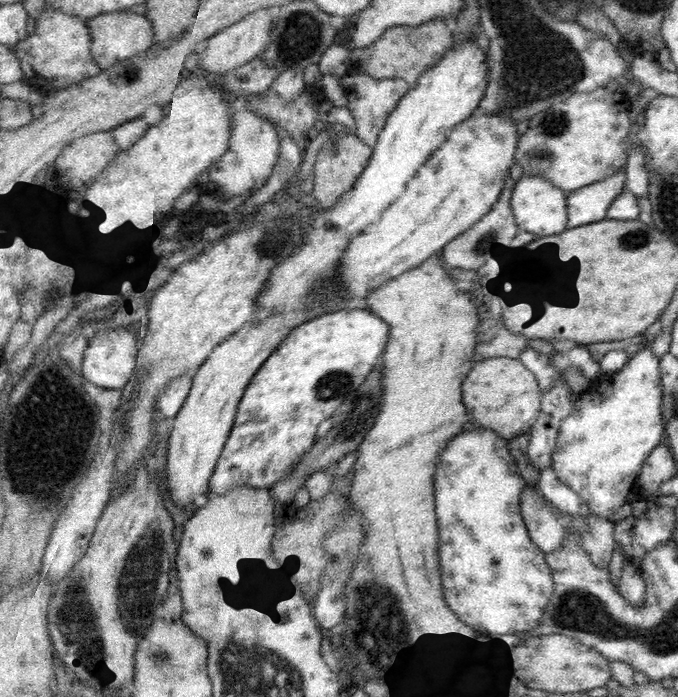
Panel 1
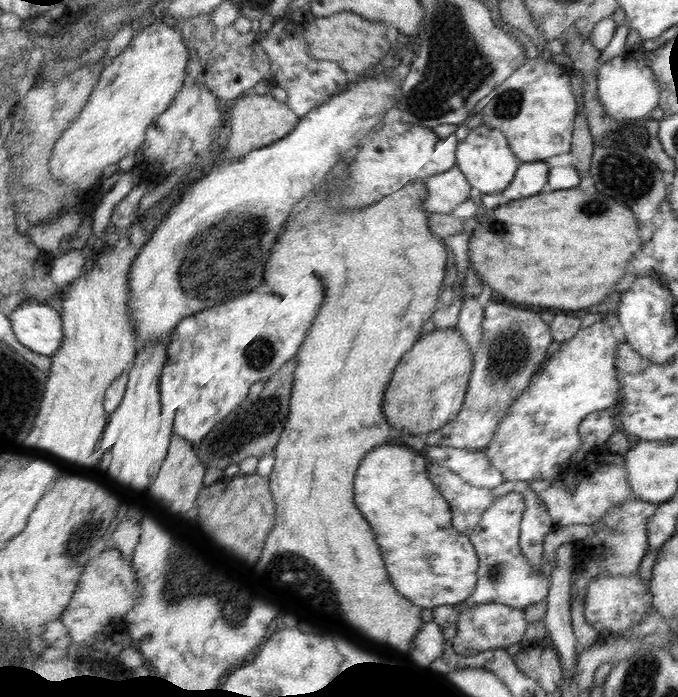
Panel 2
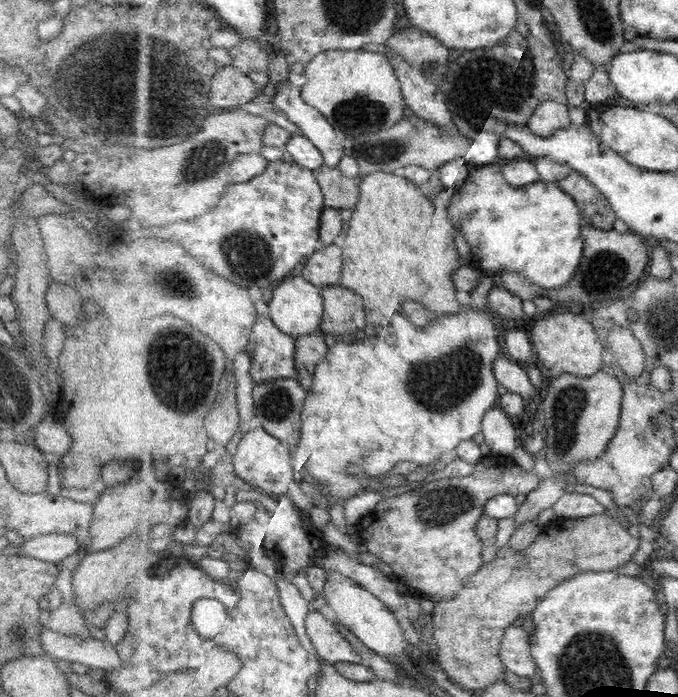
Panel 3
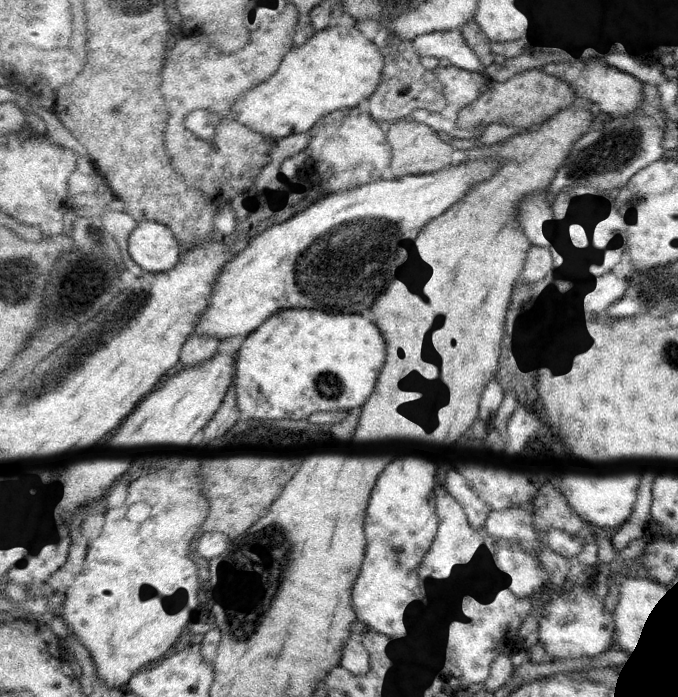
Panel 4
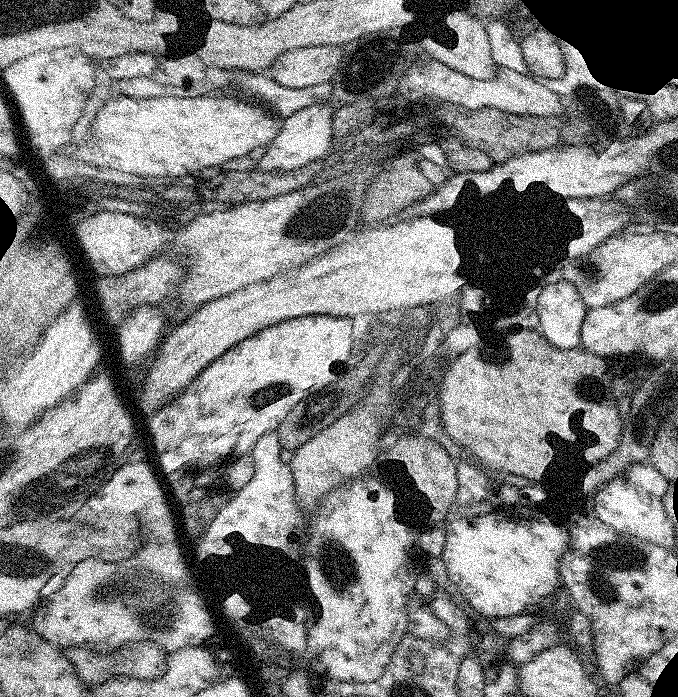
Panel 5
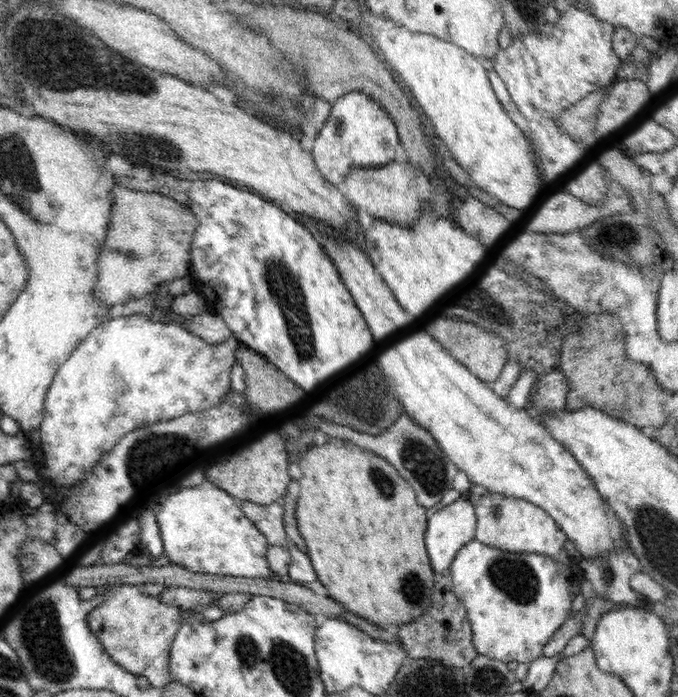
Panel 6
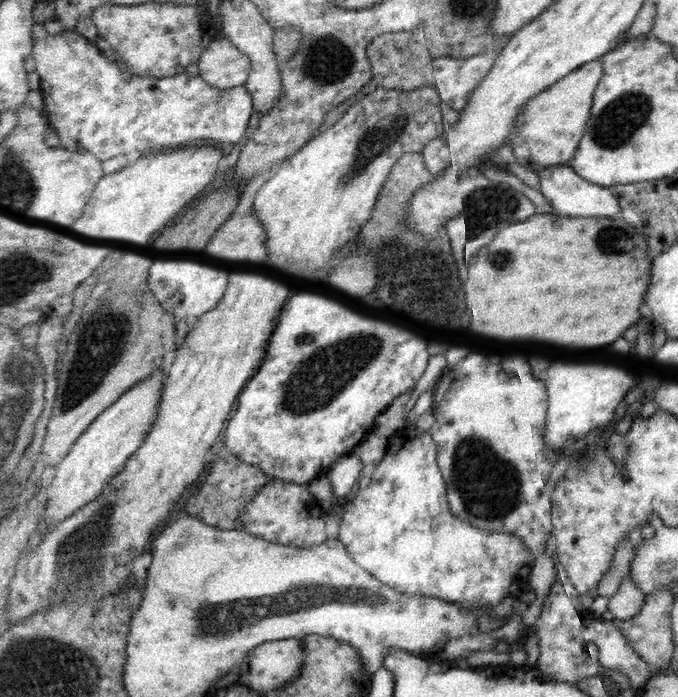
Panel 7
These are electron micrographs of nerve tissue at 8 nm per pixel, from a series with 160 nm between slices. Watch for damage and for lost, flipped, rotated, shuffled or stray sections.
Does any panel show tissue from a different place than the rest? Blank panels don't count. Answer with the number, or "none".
3

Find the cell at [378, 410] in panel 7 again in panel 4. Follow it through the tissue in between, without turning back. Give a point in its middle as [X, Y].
[299, 362]

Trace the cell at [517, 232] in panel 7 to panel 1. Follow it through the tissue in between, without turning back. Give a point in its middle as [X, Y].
[606, 281]

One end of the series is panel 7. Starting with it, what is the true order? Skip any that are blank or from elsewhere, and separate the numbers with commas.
7, 6, 5, 1, 2, 4

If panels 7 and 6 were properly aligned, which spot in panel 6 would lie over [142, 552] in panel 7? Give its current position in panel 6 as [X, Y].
[77, 112]

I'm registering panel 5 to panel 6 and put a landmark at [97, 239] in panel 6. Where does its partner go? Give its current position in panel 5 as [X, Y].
[159, 515]

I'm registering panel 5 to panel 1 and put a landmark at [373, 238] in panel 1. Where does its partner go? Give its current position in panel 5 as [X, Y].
[394, 250]

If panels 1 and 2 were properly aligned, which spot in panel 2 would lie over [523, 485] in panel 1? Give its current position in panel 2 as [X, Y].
[446, 479]

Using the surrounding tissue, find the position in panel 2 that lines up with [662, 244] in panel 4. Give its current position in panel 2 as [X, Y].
[553, 127]

